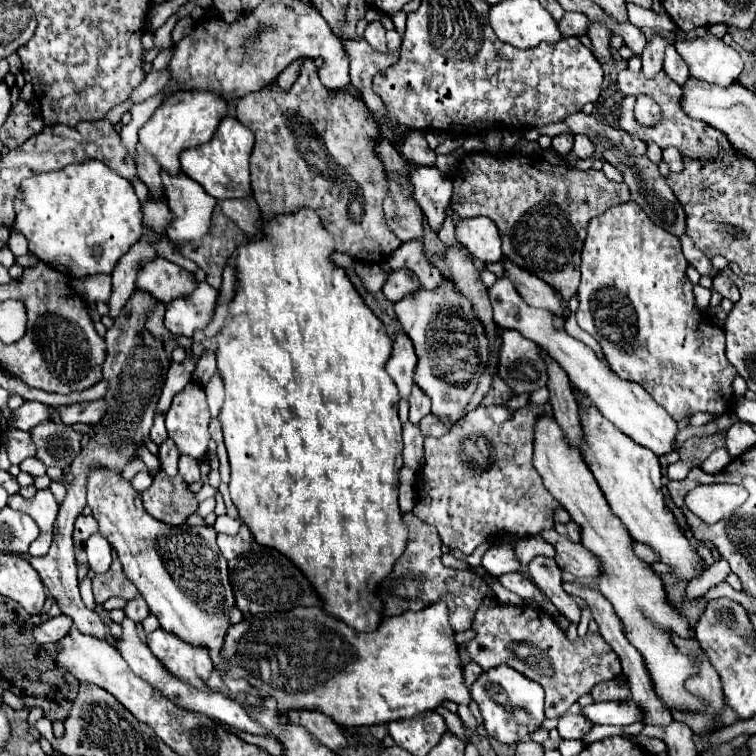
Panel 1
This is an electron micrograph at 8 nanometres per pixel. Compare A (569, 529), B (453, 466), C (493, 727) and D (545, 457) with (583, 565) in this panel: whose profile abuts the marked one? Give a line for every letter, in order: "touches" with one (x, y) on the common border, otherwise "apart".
A: touches (566, 536)
B: touches (546, 529)
C: apart
D: touches (596, 555)

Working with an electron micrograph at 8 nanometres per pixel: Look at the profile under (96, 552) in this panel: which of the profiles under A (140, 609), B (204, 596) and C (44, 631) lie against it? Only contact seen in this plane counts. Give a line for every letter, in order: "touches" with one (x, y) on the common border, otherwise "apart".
A: apart
B: touches (106, 539)
C: apart

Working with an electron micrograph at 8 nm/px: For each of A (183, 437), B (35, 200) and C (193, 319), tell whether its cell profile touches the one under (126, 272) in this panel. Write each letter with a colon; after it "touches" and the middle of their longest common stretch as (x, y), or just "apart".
A: apart
B: touches (122, 256)
C: apart

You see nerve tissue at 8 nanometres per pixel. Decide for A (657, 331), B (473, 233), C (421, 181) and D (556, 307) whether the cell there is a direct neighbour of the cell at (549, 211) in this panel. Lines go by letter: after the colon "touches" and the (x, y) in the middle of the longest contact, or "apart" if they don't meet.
A: touches (586, 236)
B: touches (496, 227)
C: touches (452, 190)
D: touches (537, 276)

